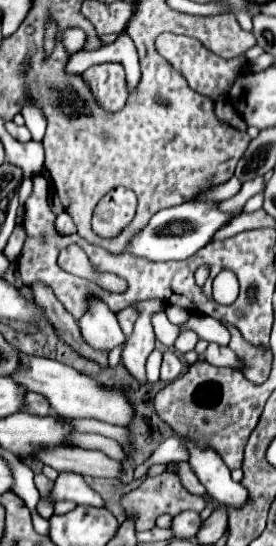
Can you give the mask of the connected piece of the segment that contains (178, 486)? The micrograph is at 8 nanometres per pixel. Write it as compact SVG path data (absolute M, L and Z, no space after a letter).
M168 470L160 476L148 476L136 490L128 492L122 496L122 504L126 508L128 514L138 514L138 520L136 520L136 530L152 530L154 528L154 522L160 514L180 514L184 510L194 510L194 512L202 512L204 510L204 498L202 496L194 496L190 494L178 474L174 470Z

